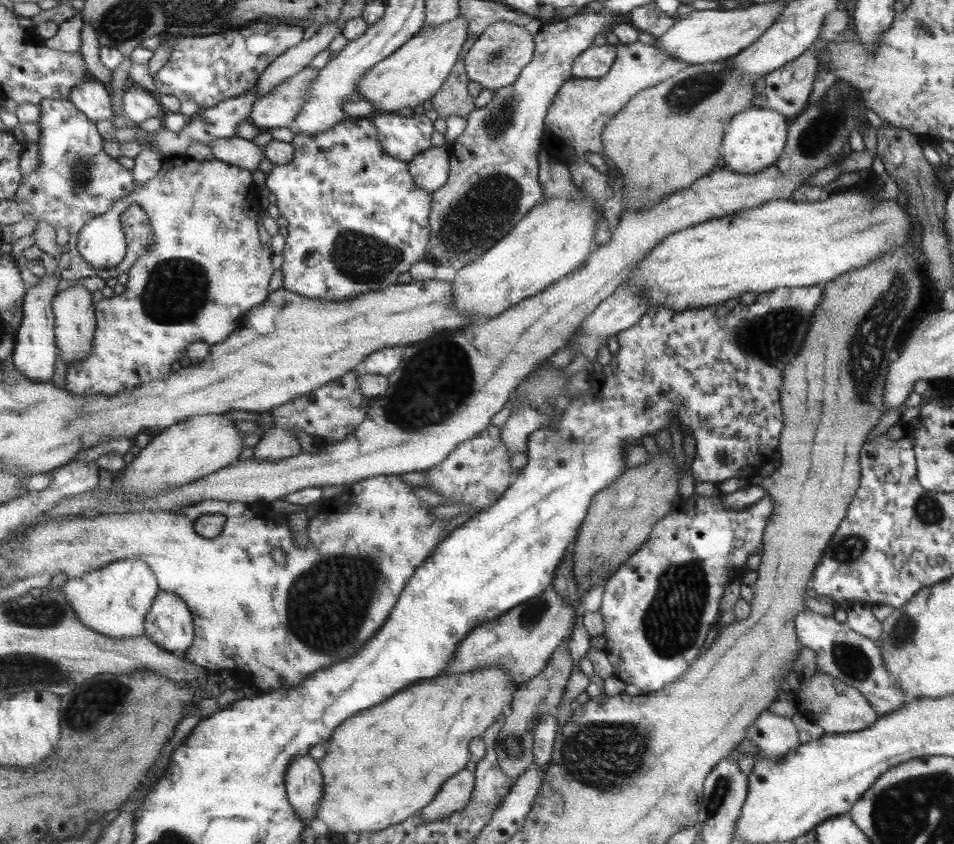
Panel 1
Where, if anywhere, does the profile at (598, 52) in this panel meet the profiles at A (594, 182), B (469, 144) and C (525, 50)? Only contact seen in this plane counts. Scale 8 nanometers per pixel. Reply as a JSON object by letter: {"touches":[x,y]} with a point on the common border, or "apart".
{"A":{"touches":[599,76]},"B":{"touches":[576,57]},"C":"apart"}

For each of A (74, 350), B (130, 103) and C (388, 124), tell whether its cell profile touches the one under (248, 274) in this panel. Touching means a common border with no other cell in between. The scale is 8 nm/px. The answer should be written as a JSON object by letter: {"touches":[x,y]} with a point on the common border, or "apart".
{"A":{"touches":[93,340]},"B":"apart","C":"apart"}

